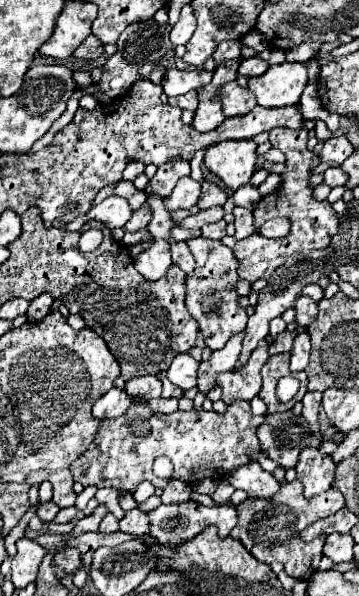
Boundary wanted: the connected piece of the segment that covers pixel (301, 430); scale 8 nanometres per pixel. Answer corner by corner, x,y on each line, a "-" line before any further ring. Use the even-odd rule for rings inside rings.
292,411
266,413
256,433
262,451
284,469
296,467
300,451
312,443
310,425
302,415
294,415

